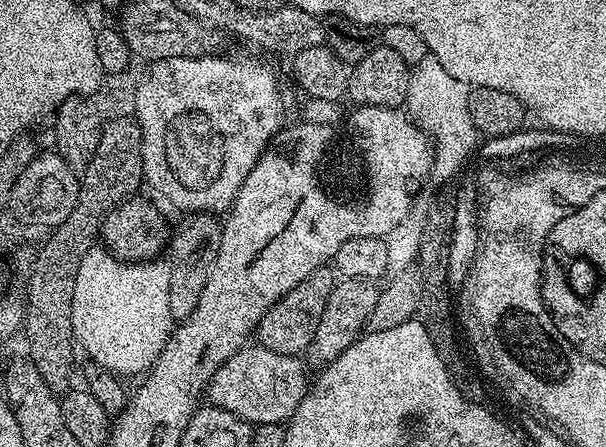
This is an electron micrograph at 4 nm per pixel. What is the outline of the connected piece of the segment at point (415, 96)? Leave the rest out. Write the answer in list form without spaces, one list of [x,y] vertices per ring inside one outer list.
[[[428,54],[424,60],[411,68],[409,90],[405,101],[405,111],[414,120],[416,126],[431,137],[433,145],[432,173],[447,176],[453,170],[459,172],[466,162],[467,155],[475,148],[477,133],[473,118],[469,114],[469,88],[462,84],[441,62]]]

